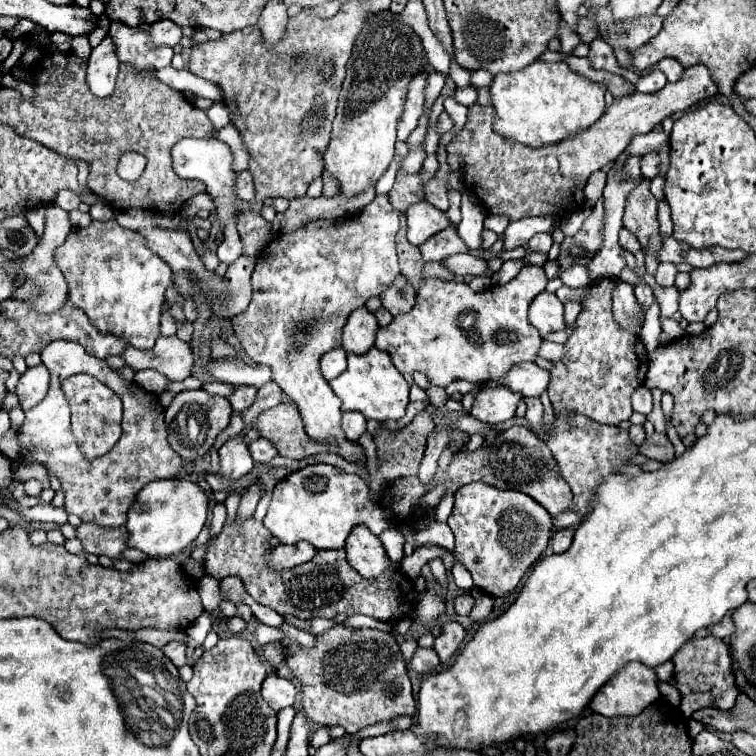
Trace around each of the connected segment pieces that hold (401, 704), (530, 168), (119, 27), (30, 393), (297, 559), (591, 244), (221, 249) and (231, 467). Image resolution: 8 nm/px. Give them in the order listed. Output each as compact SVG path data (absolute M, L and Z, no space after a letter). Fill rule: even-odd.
M336 625L324 635L318 635L318 643L312 649L300 647L294 655L286 657L286 663L292 669L292 675L302 685L302 705L306 717L322 727L342 725L346 733L354 735L368 725L376 725L380 721L388 721L398 715L414 715L416 711L416 703L412 699L412 685L406 671L406 661L392 633L384 633L378 629L350 629L344 625Z
M694 65L684 71L680 81L666 83L662 91L650 95L636 91L624 99L614 99L592 129L582 129L556 145L546 145L540 149L530 149L498 135L492 129L492 121L496 117L494 107L476 103L468 109L464 129L446 145L446 151L462 157L464 187L468 193L472 191L476 195L488 213L506 215L510 221L524 217L558 217L584 205L584 187L588 177L606 167L610 161L616 161L636 135L650 133L662 123L662 119L684 113L696 103L702 103L714 95L718 95L718 85L712 81L708 67ZM554 205L564 205L564 211L552 211Z
M110 21L108 37L118 47L118 59L138 69L162 69L172 61L174 51L170 47L152 47L148 33L132 29L126 23Z
M44 365L32 367L20 377L20 381L16 385L16 395L18 395L20 407L24 411L32 409L34 405L38 405L44 399L46 391L48 391L48 381L50 381L50 373Z
M296 543L296 545L278 545L272 549L272 553L268 555L268 563L270 567L274 567L276 571L282 569L292 569L296 565L302 565L306 561L310 561L316 555L316 547L312 547L310 543Z
M598 201L590 213L590 217L584 221L584 227L574 237L566 237L560 245L558 263L560 267L570 265L588 265L590 259L600 249L602 239L602 219L604 219L604 203Z
M230 221L224 229L224 241L218 245L218 257L224 263L234 263L240 255L242 255L242 243L240 243L240 235L236 229L236 223Z
M234 435L230 437L222 447L220 447L220 475L230 477L230 479L240 479L246 475L252 467L252 455L248 451L248 441L244 435Z

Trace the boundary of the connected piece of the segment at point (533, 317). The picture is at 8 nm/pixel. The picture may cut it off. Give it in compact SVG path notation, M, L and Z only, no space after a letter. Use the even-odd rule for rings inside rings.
M542 291L530 303L528 319L540 331L540 335L546 337L548 333L560 331L566 327L562 313L564 313L564 305L560 303L560 299L554 293Z

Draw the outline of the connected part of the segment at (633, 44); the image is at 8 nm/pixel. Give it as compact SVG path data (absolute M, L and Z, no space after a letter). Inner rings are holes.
M592 5L588 17L596 23L598 35L602 39L606 39L612 47L626 49L628 53L632 53L632 49L642 47L654 35L658 35L664 23L664 19L658 15L644 15L644 19L630 19L628 23L616 23L616 19L612 19L612 11L608 5L604 7Z

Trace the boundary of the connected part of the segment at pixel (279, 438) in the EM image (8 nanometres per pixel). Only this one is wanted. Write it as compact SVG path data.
M280 403L280 405L264 411L256 419L254 427L260 429L260 435L270 439L276 445L278 453L284 457L304 459L304 457L310 457L316 453L330 451L326 445L310 441L294 403Z

